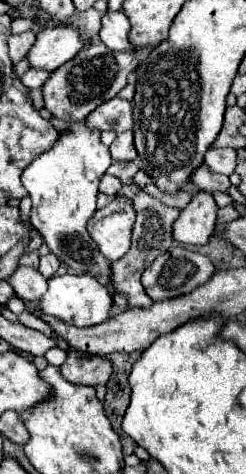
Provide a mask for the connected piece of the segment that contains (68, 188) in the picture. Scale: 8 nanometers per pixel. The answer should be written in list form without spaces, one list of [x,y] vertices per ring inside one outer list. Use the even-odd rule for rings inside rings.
[[[69,123],[69,127],[71,135],[61,135],[53,149],[39,155],[21,175],[21,181],[33,201],[31,223],[37,231],[41,231],[49,251],[57,255],[61,263],[99,279],[99,283],[109,289],[113,295],[115,315],[129,309],[129,303],[125,303],[125,297],[121,297],[121,293],[113,287],[113,281],[109,279],[111,263],[101,255],[101,251],[97,251],[95,241],[87,233],[87,221],[95,215],[97,209],[97,187],[103,173],[111,165],[111,155],[109,149],[101,143],[99,131],[87,129],[85,123]]]

